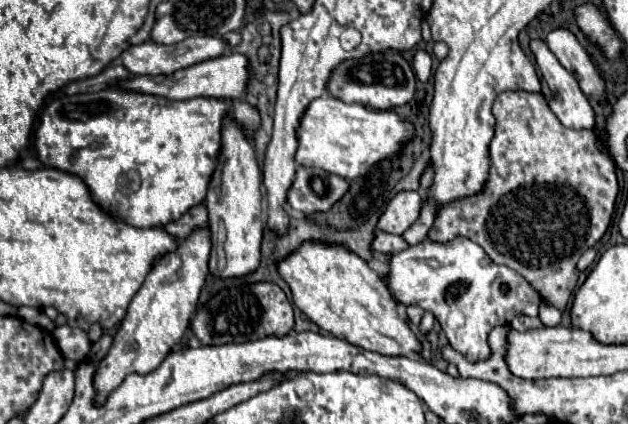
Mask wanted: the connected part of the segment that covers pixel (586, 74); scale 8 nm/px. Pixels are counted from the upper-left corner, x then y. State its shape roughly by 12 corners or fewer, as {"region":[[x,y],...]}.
{"region":[[568,29],[546,35],[548,49],[586,95],[602,101],[604,81]]}

